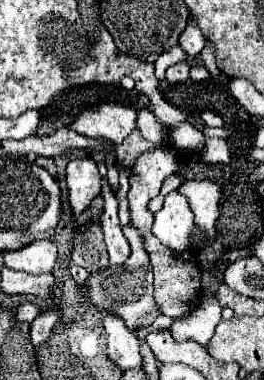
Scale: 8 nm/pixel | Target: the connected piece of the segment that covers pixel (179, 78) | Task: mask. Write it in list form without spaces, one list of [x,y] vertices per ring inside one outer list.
[[[179,62],[173,64],[171,68],[167,68],[167,80],[177,84],[177,82],[185,82],[189,78],[189,64],[187,62]]]

